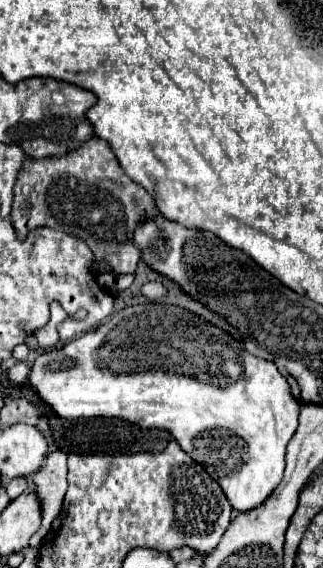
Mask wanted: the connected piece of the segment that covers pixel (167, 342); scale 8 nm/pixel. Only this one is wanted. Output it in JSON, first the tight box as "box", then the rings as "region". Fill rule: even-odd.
{"box":[28,303,300,513],"region":[[[142,303],[142,305],[134,305],[134,307],[126,307],[118,313],[114,313],[106,323],[102,323],[98,329],[84,333],[82,337],[70,341],[68,345],[64,345],[62,349],[52,349],[44,355],[40,355],[36,359],[36,363],[32,365],[30,377],[28,377],[30,385],[40,393],[40,397],[56,411],[56,415],[66,417],[66,419],[76,419],[76,417],[120,417],[126,419],[130,423],[136,423],[144,429],[168,429],[172,433],[172,437],[180,443],[180,447],[196,461],[200,463],[206,473],[222,487],[226,499],[230,501],[232,509],[242,513],[242,511],[252,511],[254,507],[260,507],[278,487],[278,483],[282,481],[282,473],[284,473],[284,455],[286,455],[286,445],[292,439],[292,435],[296,433],[298,427],[298,411],[300,411],[300,403],[298,399],[294,399],[294,395],[290,393],[290,387],[286,383],[286,379],[282,379],[282,373],[276,369],[274,363],[266,361],[266,359],[258,359],[256,355],[250,355],[244,347],[242,341],[234,339],[228,331],[204,321],[200,315],[176,307],[176,305],[164,305],[164,303]]]}

